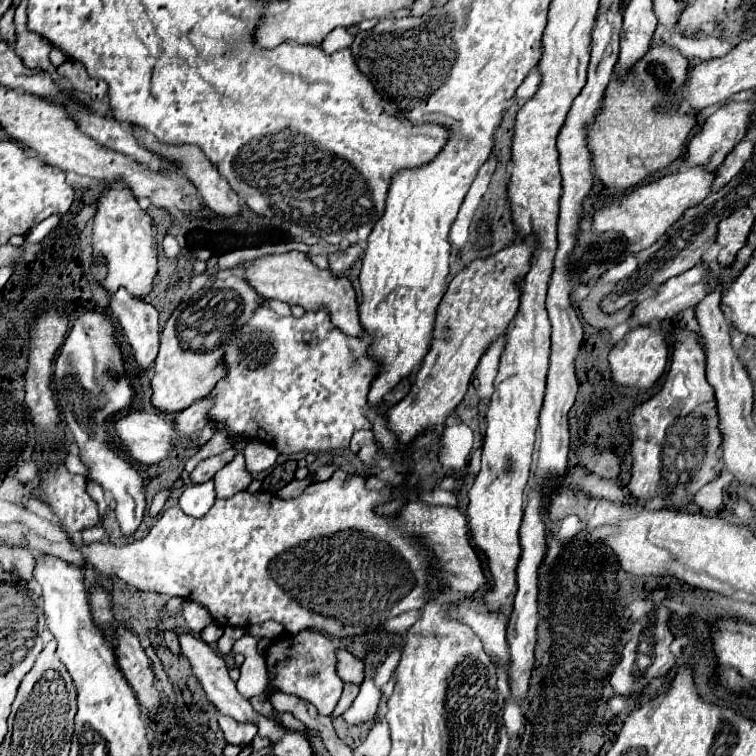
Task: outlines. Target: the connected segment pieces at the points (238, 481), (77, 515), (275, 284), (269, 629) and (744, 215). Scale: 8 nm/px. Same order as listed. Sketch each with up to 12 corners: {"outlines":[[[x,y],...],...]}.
{"outlines":[[[236,441],[238,455],[216,477],[216,497],[244,491],[252,475],[244,469],[242,451],[248,441]],[[64,465],[46,471],[38,499],[48,503],[66,533],[94,527],[98,505],[86,479]],[[300,251],[238,265],[262,299],[326,305],[332,323],[362,337],[346,275],[318,269]],[[276,621],[258,623],[245,630],[256,639],[276,639],[285,632]],[[748,207],[718,223],[716,245],[722,269],[734,265],[754,215]]]}

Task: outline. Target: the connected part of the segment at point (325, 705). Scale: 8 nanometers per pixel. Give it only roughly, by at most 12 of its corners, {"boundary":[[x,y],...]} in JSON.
{"boundary":[[316,631],[264,653],[270,687],[330,715],[344,687],[338,649],[364,659],[368,641]]}

